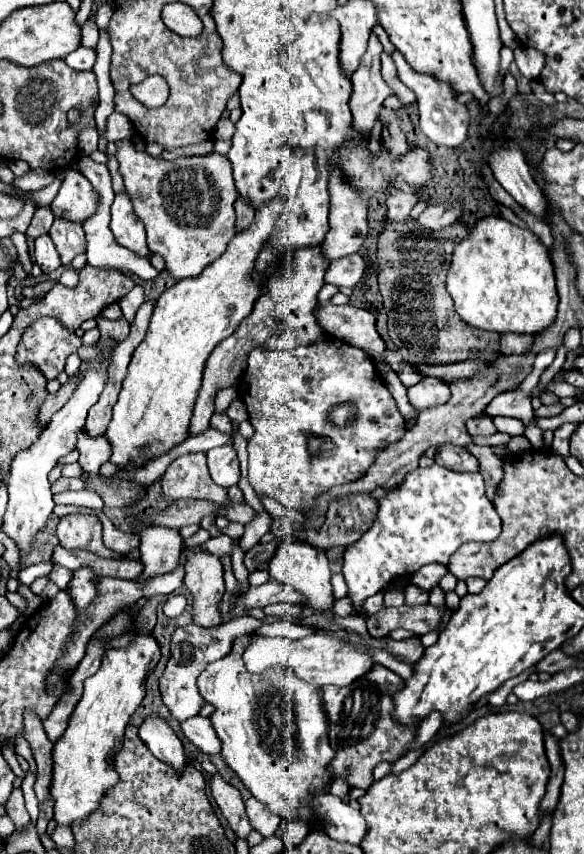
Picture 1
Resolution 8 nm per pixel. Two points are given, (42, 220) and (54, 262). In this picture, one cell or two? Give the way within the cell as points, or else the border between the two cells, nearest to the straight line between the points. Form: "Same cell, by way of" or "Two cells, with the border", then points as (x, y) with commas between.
Two cells, with the border (36, 263), (35, 254), (33, 254), (33, 252), (35, 252), (35, 238), (39, 238), (39, 236), (43, 236), (43, 234), (49, 234)

